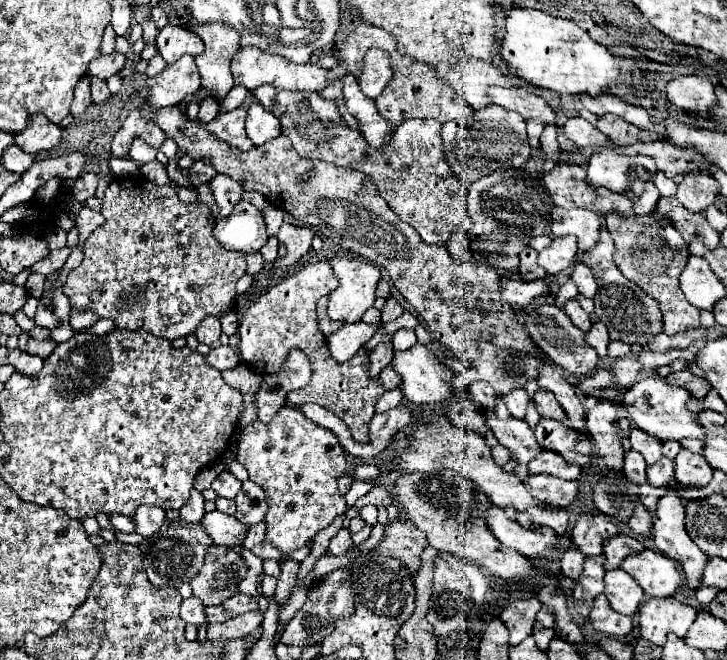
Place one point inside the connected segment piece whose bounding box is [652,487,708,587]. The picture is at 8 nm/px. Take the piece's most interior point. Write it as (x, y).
(670, 538)

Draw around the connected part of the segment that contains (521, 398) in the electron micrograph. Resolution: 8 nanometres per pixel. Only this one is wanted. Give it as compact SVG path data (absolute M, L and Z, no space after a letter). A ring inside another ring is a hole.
M524 389L512 391L510 395L502 395L502 399L504 399L508 411L510 411L514 417L518 417L518 419L524 419L526 409L528 409L530 403L532 403L532 399L528 397L528 393L526 393Z

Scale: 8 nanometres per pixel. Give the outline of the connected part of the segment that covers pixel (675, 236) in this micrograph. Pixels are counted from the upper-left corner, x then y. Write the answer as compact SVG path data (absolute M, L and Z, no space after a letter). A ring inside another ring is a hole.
M656 212L626 219L610 217L606 219L606 226L614 241L614 261L622 271L622 275L634 281L642 291L646 291L650 297L654 297L660 303L660 309L664 313L664 333L678 335L690 331L692 327L700 327L698 309L686 301L682 289L678 287L678 277L684 271L688 259L688 245L682 239L682 235L668 223L667 219ZM648 221L652 221L652 227L646 229L644 225L644 229L641 229L643 222L648 223ZM616 223L617 227L614 227ZM638 231L642 233L640 237Z

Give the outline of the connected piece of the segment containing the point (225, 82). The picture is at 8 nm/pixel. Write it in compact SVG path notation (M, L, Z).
M222 23L192 25L188 27L204 41L206 49L196 57L200 69L202 87L210 91L210 97L222 105L230 89L234 87L234 77L230 75L230 59L240 49L240 35L232 27Z

